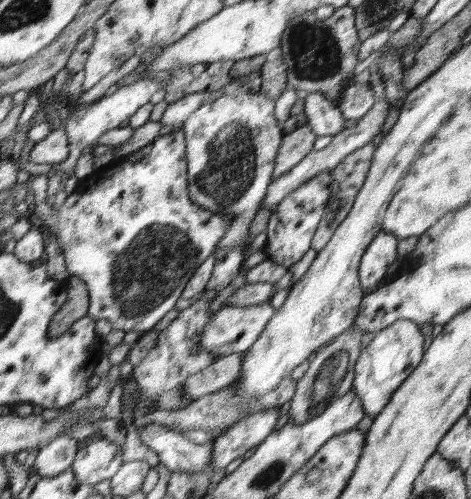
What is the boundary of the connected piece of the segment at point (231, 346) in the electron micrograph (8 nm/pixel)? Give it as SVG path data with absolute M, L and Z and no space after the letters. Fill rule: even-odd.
M266 301L248 307L222 307L217 313L214 313L210 324L203 330L201 346L204 350L212 352L216 358L230 356L234 353L246 353L260 338L276 312L271 303Z

